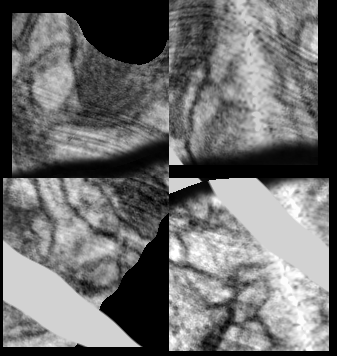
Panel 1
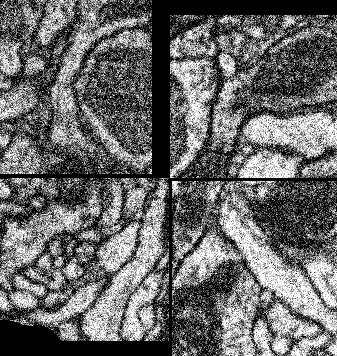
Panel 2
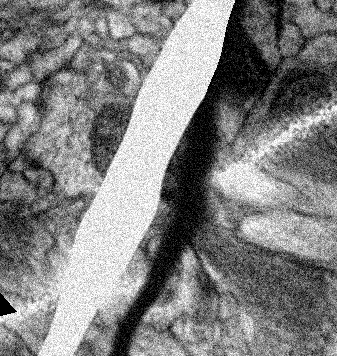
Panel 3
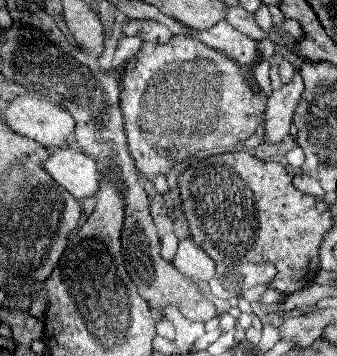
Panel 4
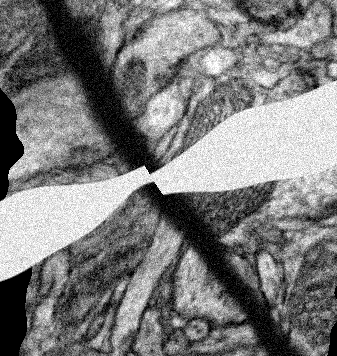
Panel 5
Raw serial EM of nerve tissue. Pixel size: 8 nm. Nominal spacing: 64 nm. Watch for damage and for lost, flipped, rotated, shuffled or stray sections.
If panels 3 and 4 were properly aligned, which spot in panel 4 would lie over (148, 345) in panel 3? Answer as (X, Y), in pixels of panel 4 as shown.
(192, 20)

